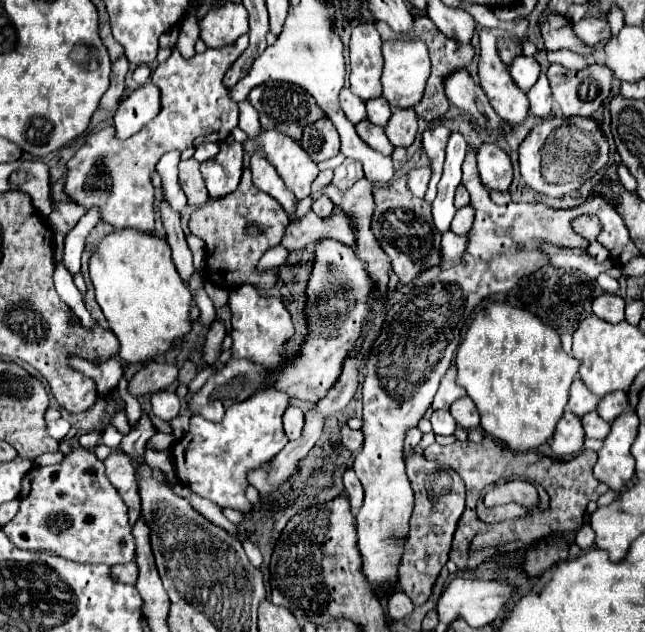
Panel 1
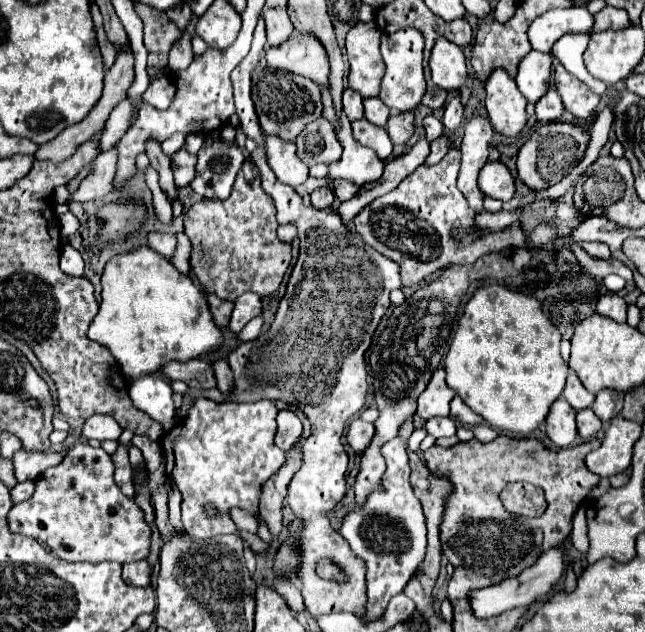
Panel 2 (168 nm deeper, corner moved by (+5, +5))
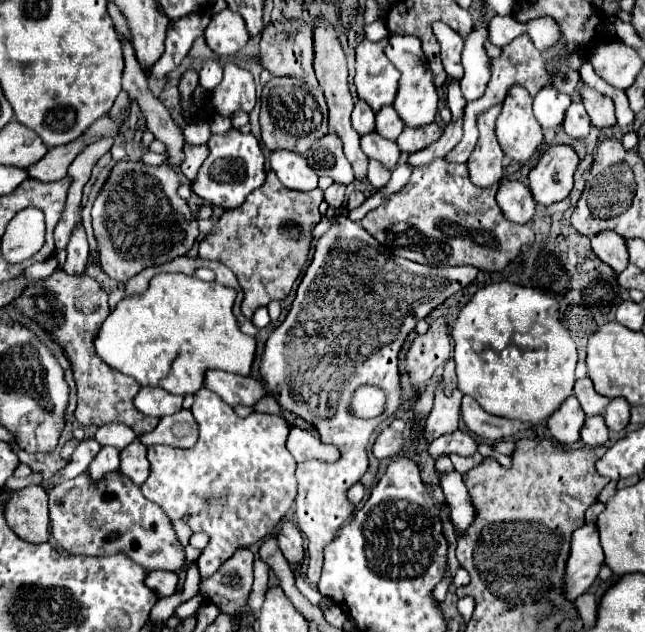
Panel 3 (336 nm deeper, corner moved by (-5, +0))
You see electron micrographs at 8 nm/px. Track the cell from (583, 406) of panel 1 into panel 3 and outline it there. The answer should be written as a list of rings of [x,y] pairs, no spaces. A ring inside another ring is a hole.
[[[589,377],[581,379],[581,381],[575,381],[575,397],[579,399],[581,403],[581,409],[585,411],[585,415],[603,415],[609,399],[599,395],[595,389],[593,389],[593,383]]]

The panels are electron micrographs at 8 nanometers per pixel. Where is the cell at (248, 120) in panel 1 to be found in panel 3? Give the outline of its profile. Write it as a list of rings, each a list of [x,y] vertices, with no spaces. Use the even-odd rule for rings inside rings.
[[[339,217],[337,223],[317,241],[315,257],[297,289],[297,297],[287,313],[287,319],[273,331],[267,339],[263,359],[261,359],[261,375],[267,383],[271,395],[281,403],[283,409],[293,411],[295,415],[309,419],[317,429],[323,443],[333,443],[341,451],[341,459],[337,463],[301,463],[297,465],[297,499],[295,499],[295,515],[299,529],[307,535],[309,547],[309,563],[307,563],[307,581],[317,585],[323,565],[323,547],[331,543],[341,529],[341,525],[353,515],[355,507],[347,499],[347,491],[351,485],[359,483],[369,469],[367,445],[371,441],[373,431],[389,417],[393,417],[405,403],[419,399],[421,393],[405,393],[401,387],[399,373],[399,351],[413,331],[417,317],[427,317],[435,307],[439,307],[445,299],[453,297],[457,291],[475,281],[479,269],[473,265],[461,267],[429,267],[421,263],[413,263],[401,257],[391,255],[375,237],[371,237],[361,223],[353,223],[347,217]],[[363,383],[375,383],[387,393],[387,409],[381,417],[375,419],[357,419],[347,413],[353,391]]]

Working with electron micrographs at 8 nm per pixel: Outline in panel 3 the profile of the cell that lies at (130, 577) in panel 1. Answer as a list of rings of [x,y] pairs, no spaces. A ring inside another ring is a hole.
[[[151,571],[145,579],[145,585],[151,591],[155,591],[159,597],[173,595],[177,591],[177,583],[179,583],[179,575],[169,571]]]

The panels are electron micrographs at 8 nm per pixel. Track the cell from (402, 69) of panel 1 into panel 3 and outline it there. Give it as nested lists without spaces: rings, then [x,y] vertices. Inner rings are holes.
[[[391,35],[389,37],[389,45],[385,47],[385,55],[389,57],[389,61],[401,71],[401,79],[399,79],[399,91],[395,97],[395,111],[399,113],[399,117],[403,119],[403,123],[407,127],[423,127],[429,125],[435,115],[437,115],[437,103],[439,103],[439,95],[435,91],[433,85],[433,75],[431,69],[427,67],[423,49],[421,49],[421,41],[417,37],[411,35]]]

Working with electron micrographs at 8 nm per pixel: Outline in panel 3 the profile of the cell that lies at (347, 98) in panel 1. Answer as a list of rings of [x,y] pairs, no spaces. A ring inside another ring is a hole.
[[[357,101],[353,109],[353,127],[359,135],[367,135],[375,131],[375,113],[371,107],[367,107],[365,101]]]

